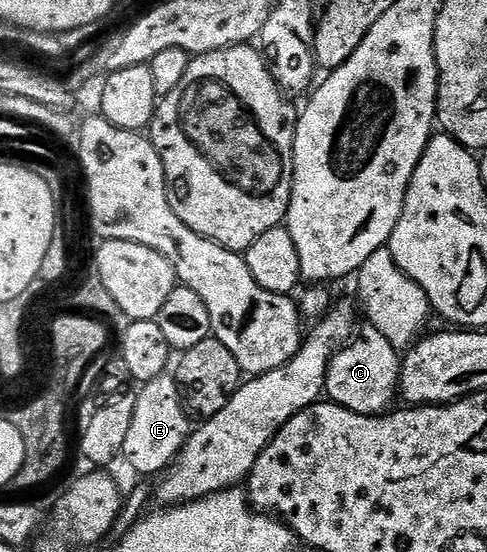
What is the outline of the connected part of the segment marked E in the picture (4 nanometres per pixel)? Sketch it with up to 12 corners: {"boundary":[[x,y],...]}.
{"boundary":[[165,372],[143,383],[122,455],[163,475],[188,440],[190,414]]}

